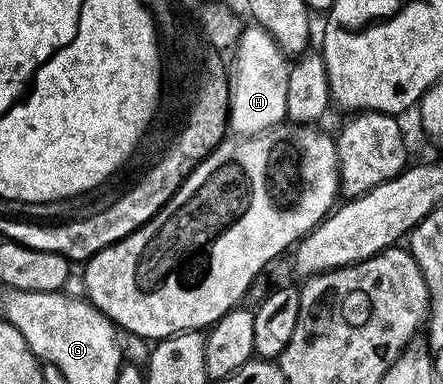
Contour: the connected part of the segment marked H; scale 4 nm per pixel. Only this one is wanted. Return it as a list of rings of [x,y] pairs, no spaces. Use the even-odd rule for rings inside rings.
[[[244,27],[237,48],[230,93],[229,128],[237,136],[257,136],[286,119],[287,78],[290,65],[284,52],[265,28]]]

